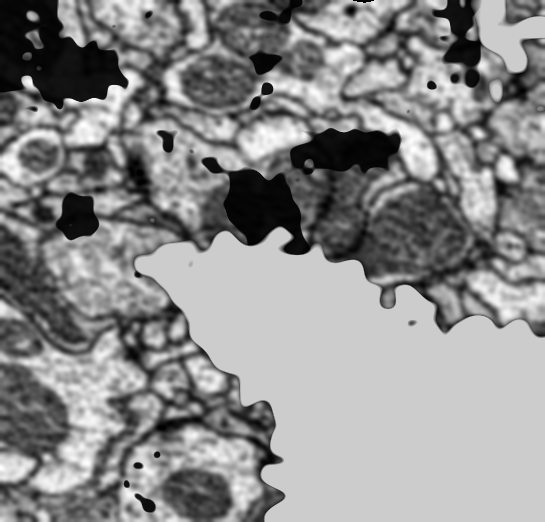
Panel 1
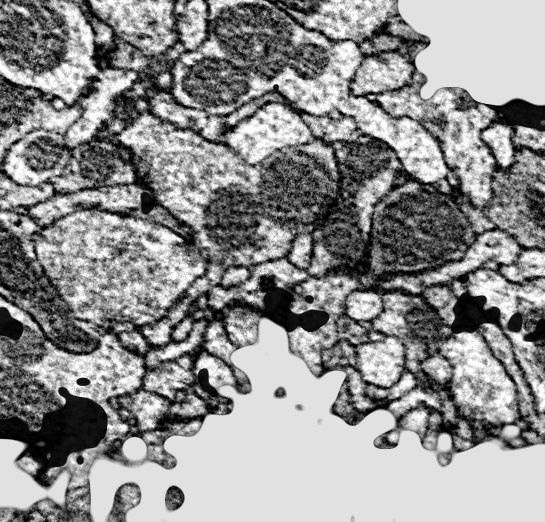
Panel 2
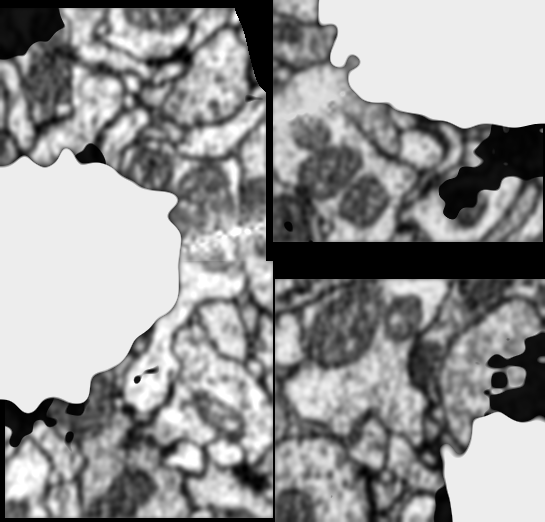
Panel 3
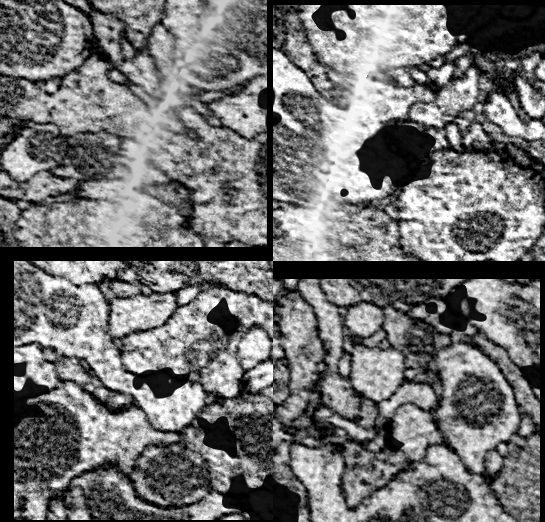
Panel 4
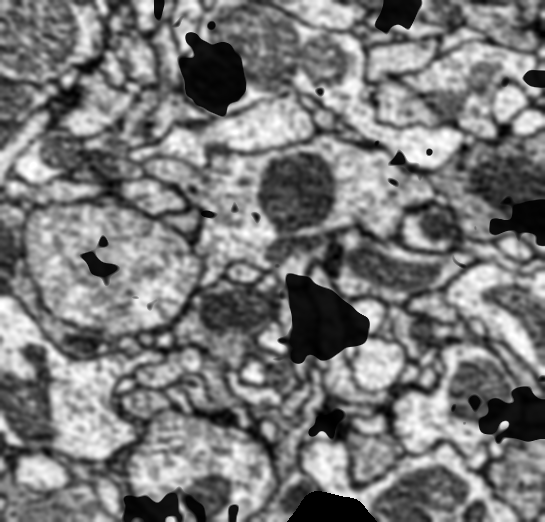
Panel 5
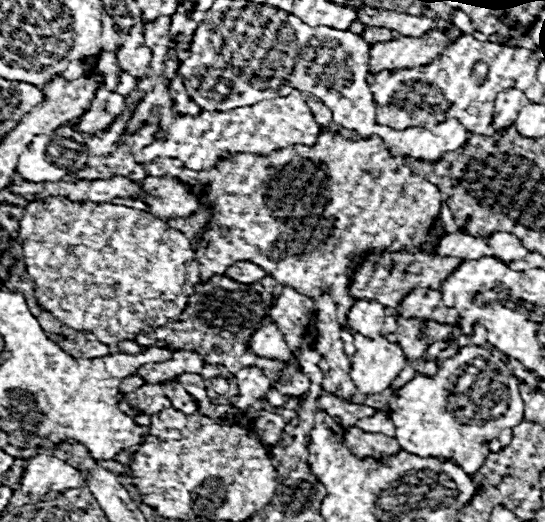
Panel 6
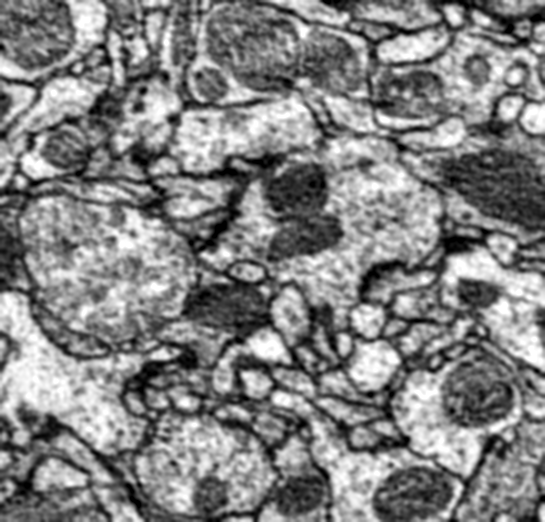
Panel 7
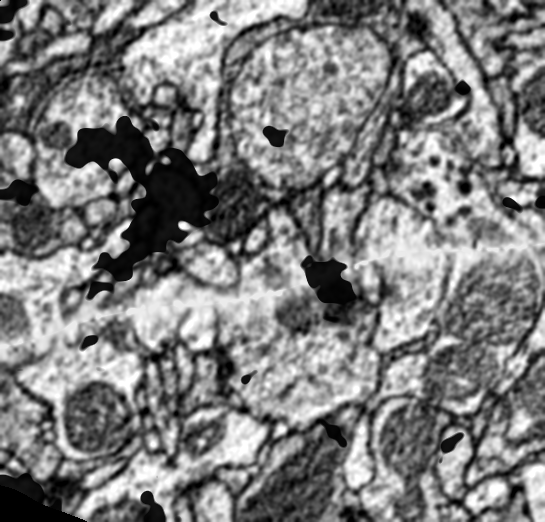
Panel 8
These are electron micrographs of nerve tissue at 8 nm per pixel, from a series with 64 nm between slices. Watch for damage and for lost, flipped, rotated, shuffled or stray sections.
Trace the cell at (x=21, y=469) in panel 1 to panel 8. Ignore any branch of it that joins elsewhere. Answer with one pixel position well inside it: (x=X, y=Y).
(x=117, y=0)

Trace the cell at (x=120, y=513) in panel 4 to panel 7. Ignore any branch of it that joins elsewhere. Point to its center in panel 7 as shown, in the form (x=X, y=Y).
(x=382, y=287)

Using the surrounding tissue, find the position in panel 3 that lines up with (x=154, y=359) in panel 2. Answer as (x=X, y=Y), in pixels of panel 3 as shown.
(x=419, y=446)

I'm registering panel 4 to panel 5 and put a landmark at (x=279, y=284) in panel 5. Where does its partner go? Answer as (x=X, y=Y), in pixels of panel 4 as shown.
(x=277, y=293)

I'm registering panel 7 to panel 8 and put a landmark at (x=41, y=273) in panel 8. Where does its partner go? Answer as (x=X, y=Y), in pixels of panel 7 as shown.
(x=345, y=470)

